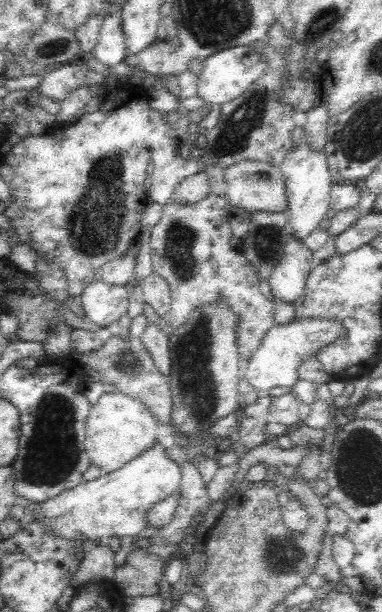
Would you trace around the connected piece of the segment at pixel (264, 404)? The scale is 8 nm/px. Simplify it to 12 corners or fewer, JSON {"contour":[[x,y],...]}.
{"contour":[[274,396],[258,397],[238,414],[233,448],[219,466],[235,463],[268,439],[266,416]]}

